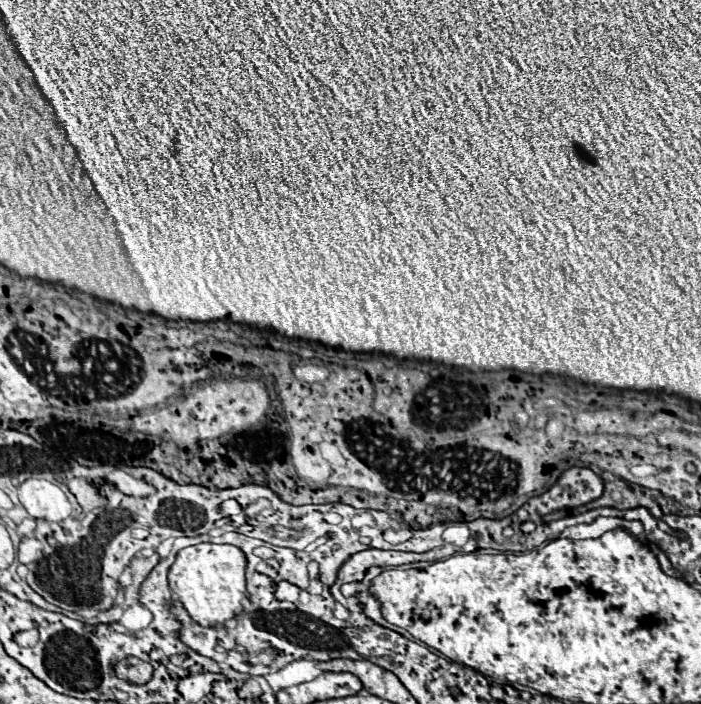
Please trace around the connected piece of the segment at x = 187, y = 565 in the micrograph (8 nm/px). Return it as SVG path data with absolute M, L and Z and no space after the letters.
M200 543L194 547L186 547L178 553L176 563L170 567L170 589L176 599L182 601L188 615L202 627L218 627L226 625L226 621L234 619L242 613L242 599L246 593L246 555L234 545L214 545Z

